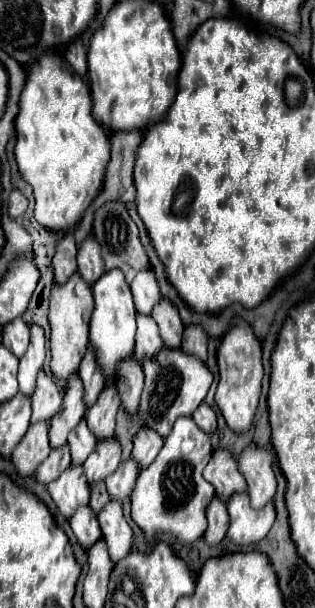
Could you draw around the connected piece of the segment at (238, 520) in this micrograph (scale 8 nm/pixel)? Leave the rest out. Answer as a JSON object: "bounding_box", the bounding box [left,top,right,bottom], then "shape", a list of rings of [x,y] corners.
{"bounding_box":[226,491,276,547],"shape":[[[246,491],[234,493],[228,499],[228,515],[230,515],[230,529],[226,537],[234,545],[242,545],[242,547],[262,541],[276,519],[276,511],[272,503],[264,505],[258,511],[252,509]]]}

